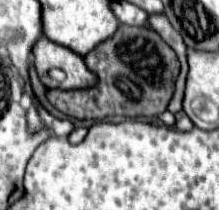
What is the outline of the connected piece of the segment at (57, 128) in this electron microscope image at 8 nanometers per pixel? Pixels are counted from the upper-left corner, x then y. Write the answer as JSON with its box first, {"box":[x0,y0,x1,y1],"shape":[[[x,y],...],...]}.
{"box":[40,109,74,139],"shape":[[[40,109],[40,117],[42,117],[42,121],[46,123],[46,127],[50,127],[50,131],[52,131],[56,137],[66,139],[66,137],[72,133],[72,129],[74,129],[74,125],[72,125],[68,119],[56,119],[56,117],[52,117],[46,109]]]}

